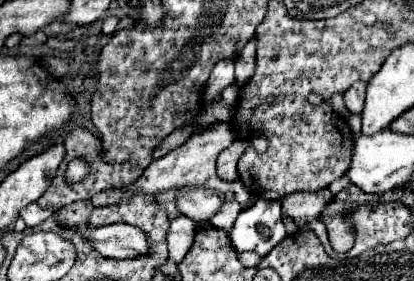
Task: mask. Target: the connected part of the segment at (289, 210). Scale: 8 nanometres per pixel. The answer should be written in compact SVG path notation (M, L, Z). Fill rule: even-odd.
M321 189L315 193L291 193L285 195L285 199L281 199L283 203L283 215L289 217L297 229L305 229L309 227L323 245L325 252L330 256L336 258L336 252L330 244L327 236L327 229L325 223L321 221L327 203L333 201L333 195L329 193L329 189Z

